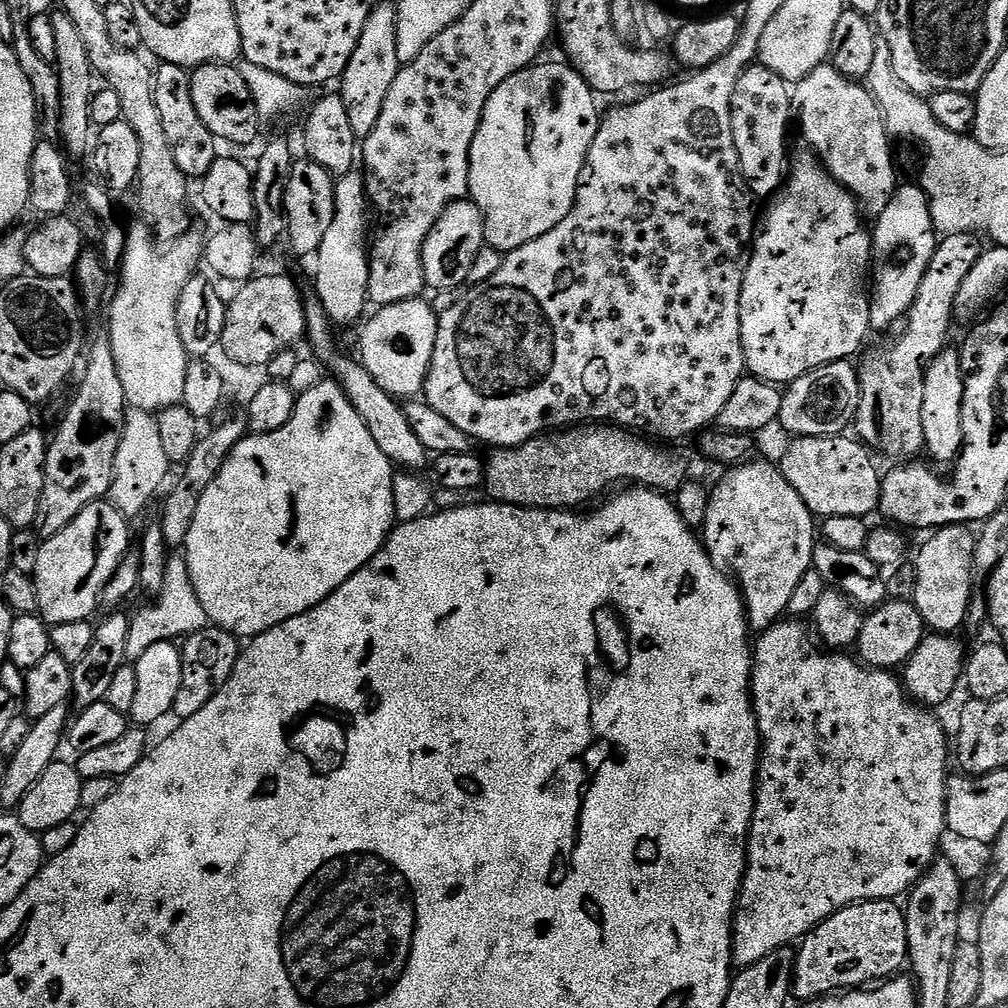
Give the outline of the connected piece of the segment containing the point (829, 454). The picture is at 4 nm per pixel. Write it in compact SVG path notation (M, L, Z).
M848 434L797 436L791 443L784 457L778 460L778 467L813 516L868 518L879 509L882 472L872 461L873 453L859 439Z

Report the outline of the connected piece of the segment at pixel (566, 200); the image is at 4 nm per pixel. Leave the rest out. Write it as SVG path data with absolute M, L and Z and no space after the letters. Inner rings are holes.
M537 62L530 68L523 68L518 74L506 78L506 82L502 82L502 86L498 86L498 90L494 90L494 94L490 94L490 98L486 102L486 110L482 114L482 122L478 126L478 134L474 134L474 142L470 146L468 196L472 203L478 206L478 210L482 210L484 215L484 239L487 247L496 248L502 254L513 252L518 246L526 246L526 242L534 242L534 238L542 238L542 234L554 230L554 226L558 226L558 222L562 222L562 218L566 218L566 214L570 214L570 210L576 201L578 178L582 174L582 166L586 162L590 142L594 142L594 134L598 134L600 129L602 112L601 109L596 109L597 97L588 87L588 83L567 63L544 63Z

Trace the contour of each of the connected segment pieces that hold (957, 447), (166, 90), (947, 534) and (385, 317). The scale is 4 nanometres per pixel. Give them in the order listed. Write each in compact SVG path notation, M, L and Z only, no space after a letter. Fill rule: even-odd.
M949 346L930 362L922 382L922 434L924 452L933 465L955 465L964 445L962 434L962 398L964 397L964 371L959 351Z
M161 63L159 67L154 72L154 103L158 106L162 126L166 129L170 150L178 161L178 170L182 170L189 181L199 181L218 158L218 141L214 134L210 134L210 130L206 130L202 118L198 118L198 110L194 110L194 98L190 98L189 69L165 63Z
M951 524L945 528L935 529L932 536L920 548L920 553L914 556L917 568L917 586L914 603L918 614L922 614L925 629L936 634L956 634L960 627L965 627L968 619L968 607L974 595L974 554L976 553L977 533L971 527L963 524Z
M417 298L394 302L385 308L376 308L373 316L369 315L363 321L365 324L360 332L358 359L372 375L374 382L378 382L378 386L382 386L382 390L391 396L416 398L424 391L438 338L438 312L426 301Z

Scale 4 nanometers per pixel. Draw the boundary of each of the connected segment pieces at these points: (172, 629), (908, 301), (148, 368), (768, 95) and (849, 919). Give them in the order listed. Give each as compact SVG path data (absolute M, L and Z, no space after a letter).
M176 554L169 559L166 582L155 600L156 604L150 605L145 612L133 615L130 619L130 634L126 642L129 661L135 662L138 658L142 658L142 654L146 654L146 650L150 650L154 642L163 640L176 642L209 627L208 615L206 610L202 610L202 602L198 602L198 594L194 594L194 586L190 582L190 570L183 555Z
M901 183L890 198L890 206L886 206L886 210L882 210L882 214L875 217L870 231L872 233L871 331L884 334L895 329L907 317L910 306L914 306L914 298L918 298L918 286L922 286L922 277L926 275L930 258L934 258L934 250L938 243L928 196L920 189L919 183Z
M147 223L128 228L124 261L118 269L120 285L115 285L112 305L111 300L107 305L106 334L114 350L114 366L118 366L118 378L122 378L122 390L126 390L132 408L159 414L184 402L190 357L178 334L176 303L189 278L197 275L196 267L201 267L204 245L203 239L189 234L175 241L169 252L160 252L161 245Z
M759 62L748 68L734 86L734 94L730 98L730 122L734 134L734 150L738 150L738 162L742 170L742 178L746 182L753 197L771 198L780 191L786 180L786 169L790 164L788 156L788 123L794 120L794 105L789 81L784 80L774 70Z
M864 900L860 904L851 904L846 906L842 910L838 910L830 918L826 918L817 928L812 929L807 936L803 937L799 941L798 947L795 949L796 954L796 973L792 976L792 996L795 999L800 999L801 1002L807 1002L809 1000L819 1000L822 996L831 996L833 994L839 994L845 990L860 990L868 984L871 980L875 982L883 982L889 978L895 977L896 972L900 967L909 963L908 948L907 948L907 922L905 920L905 909L898 906L899 903L890 900Z

